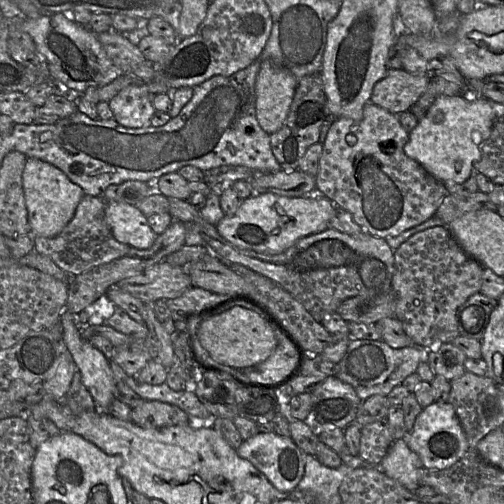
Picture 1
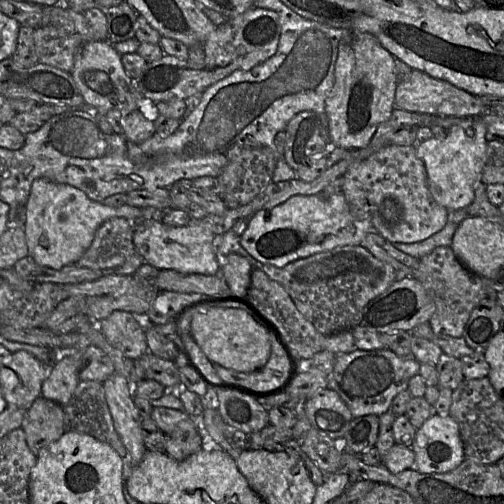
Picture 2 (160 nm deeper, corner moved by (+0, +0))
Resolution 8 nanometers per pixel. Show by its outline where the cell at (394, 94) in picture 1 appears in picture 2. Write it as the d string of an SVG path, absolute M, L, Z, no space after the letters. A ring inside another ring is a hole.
M415 69L412 70L408 78L397 83L395 107L415 113L465 118L479 117L485 112L486 108L484 101L479 97L448 81L431 77Z

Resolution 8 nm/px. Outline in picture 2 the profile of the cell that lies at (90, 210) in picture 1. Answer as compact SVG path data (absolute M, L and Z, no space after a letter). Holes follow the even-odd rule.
M126 218L106 220L97 229L89 248L74 264L90 269L114 271L123 265L135 250L135 226Z

